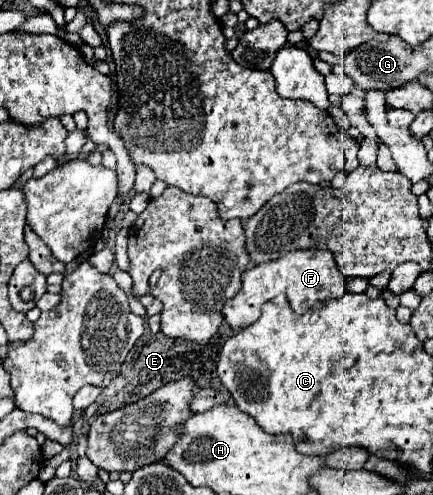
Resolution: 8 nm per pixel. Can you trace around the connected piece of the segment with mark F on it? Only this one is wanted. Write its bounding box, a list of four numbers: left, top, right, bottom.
[224,250,346,328]

